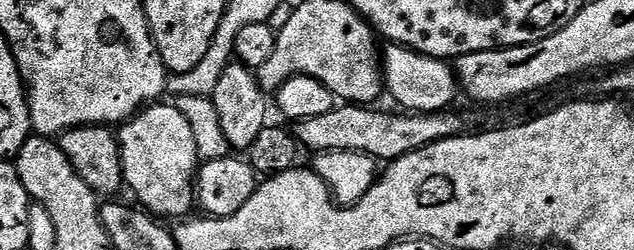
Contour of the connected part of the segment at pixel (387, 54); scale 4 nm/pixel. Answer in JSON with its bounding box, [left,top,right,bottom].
[381,43,461,115]

